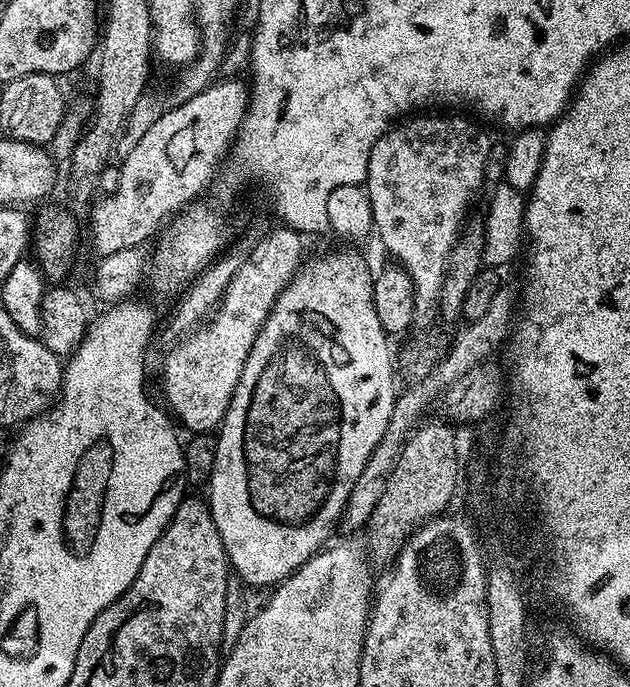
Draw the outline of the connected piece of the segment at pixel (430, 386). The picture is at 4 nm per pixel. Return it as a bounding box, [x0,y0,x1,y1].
[346,286,518,529]

